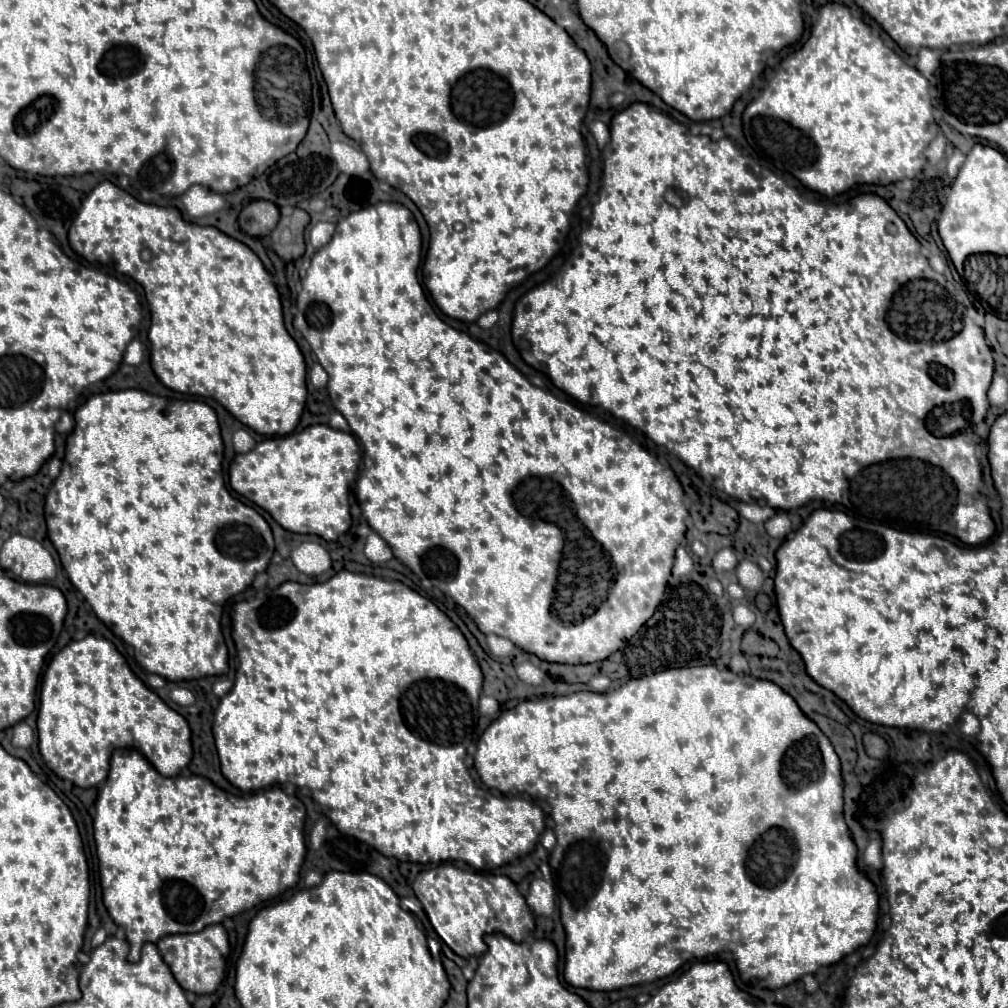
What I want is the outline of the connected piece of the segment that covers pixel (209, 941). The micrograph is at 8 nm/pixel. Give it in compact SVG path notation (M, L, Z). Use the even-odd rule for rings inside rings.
M209 925L203 931L191 935L167 935L157 941L157 947L163 961L169 965L175 981L185 991L209 995L219 987L225 969L225 957L229 953L227 931L223 929L223 925Z

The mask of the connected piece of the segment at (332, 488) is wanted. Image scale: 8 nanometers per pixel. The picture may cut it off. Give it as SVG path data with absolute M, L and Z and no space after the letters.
M311 425L299 433L265 439L257 443L255 449L251 449L249 453L235 455L229 467L229 485L239 495L265 509L283 529L301 535L311 533L323 537L325 541L333 541L351 526L347 493L350 493L350 485L356 480L357 463L359 445L353 435L331 429L329 425Z

